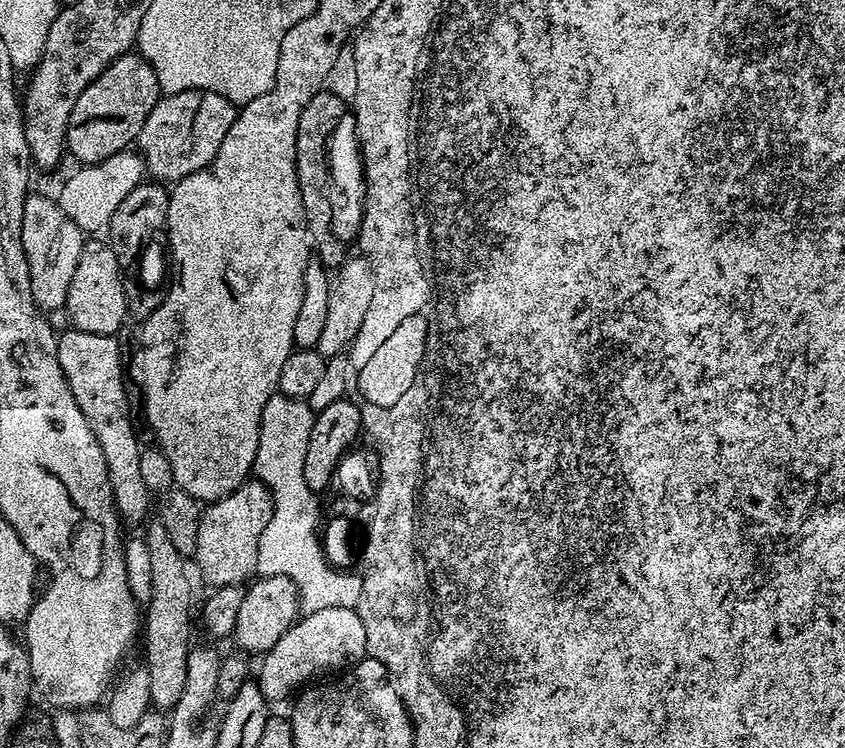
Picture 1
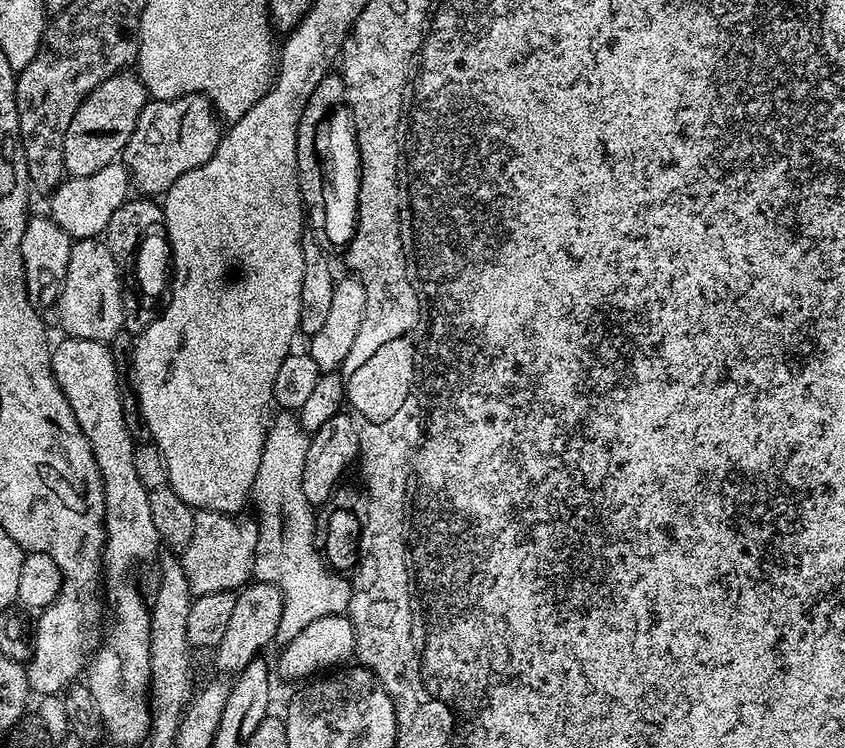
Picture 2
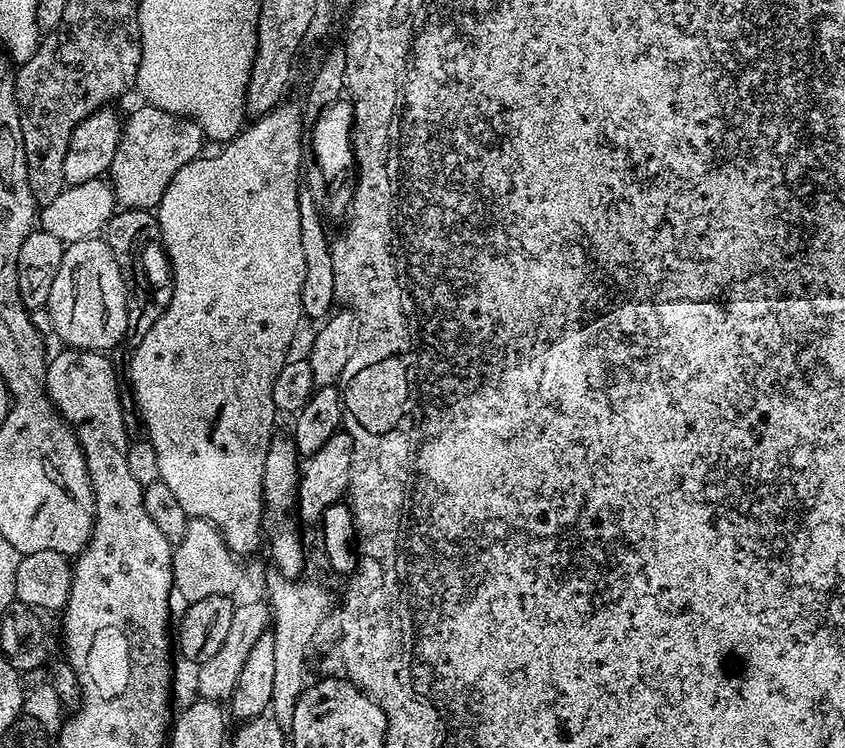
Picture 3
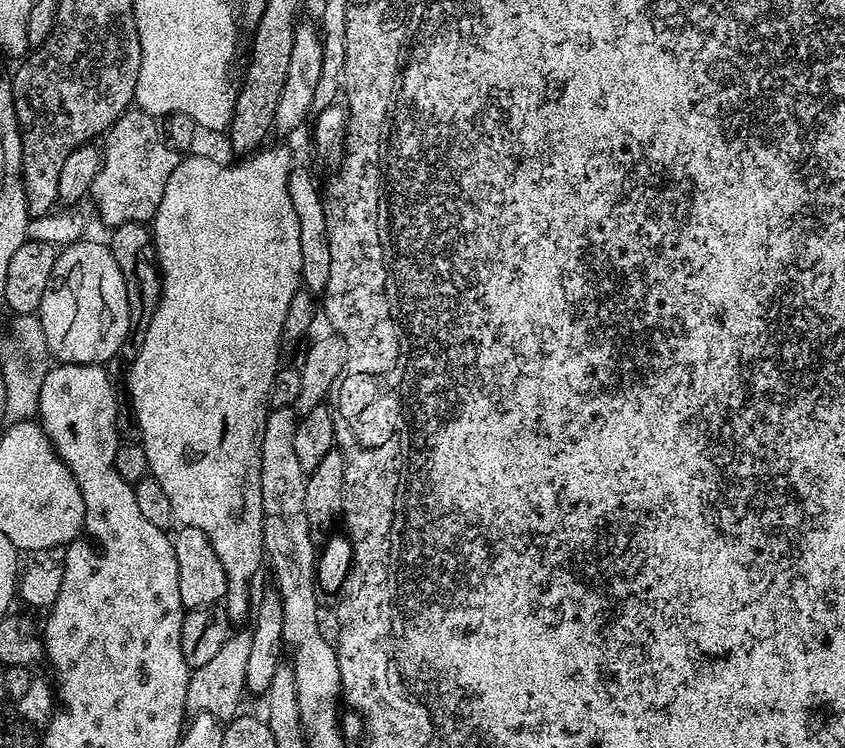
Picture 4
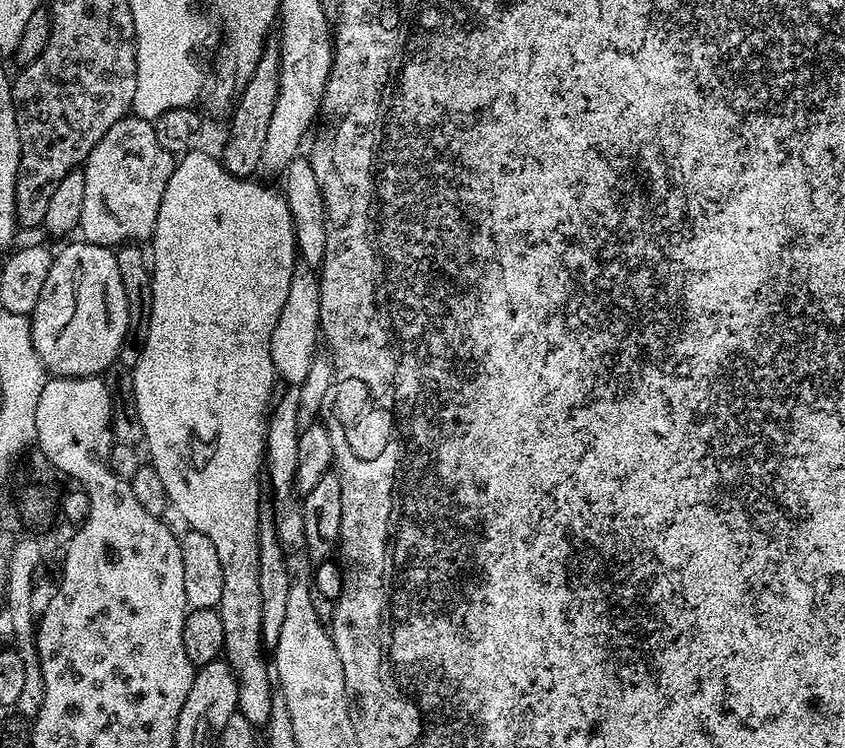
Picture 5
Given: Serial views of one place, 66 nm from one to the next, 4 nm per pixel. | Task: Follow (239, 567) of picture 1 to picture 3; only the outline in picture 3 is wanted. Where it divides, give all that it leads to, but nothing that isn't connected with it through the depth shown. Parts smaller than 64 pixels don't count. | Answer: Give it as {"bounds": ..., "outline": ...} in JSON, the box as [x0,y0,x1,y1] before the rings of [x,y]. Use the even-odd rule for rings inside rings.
{"bounds":[172,519,240,604],"outline":[[[189,519],[186,534],[172,549],[172,586],[177,597],[193,604],[198,598],[232,596],[240,584],[240,568],[237,557],[226,546],[215,524],[205,520]]]}

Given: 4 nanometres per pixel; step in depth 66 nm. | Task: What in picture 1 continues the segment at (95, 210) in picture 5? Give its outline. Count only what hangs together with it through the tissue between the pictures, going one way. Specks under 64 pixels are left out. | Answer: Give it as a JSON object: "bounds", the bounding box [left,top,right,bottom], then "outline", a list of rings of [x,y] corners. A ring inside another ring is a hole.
{"bounds":[138,88,237,182],"outline":[[[195,88],[161,95],[138,137],[138,152],[144,157],[147,175],[156,182],[175,182],[202,170],[218,154],[222,138],[230,134],[237,111],[237,105],[214,90]]]}

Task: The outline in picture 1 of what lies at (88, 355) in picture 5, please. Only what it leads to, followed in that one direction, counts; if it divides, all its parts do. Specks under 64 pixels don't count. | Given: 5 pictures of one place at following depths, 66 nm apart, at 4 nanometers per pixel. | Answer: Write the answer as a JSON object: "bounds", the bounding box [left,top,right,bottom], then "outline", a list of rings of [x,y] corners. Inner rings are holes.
{"bounds":[64,238,128,336],"outline":[[[100,238],[85,239],[78,258],[78,270],[70,282],[64,307],[68,309],[71,327],[77,332],[110,336],[119,333],[128,316],[128,299],[124,293],[124,280],[120,276],[118,258],[114,258],[111,244]]]}

